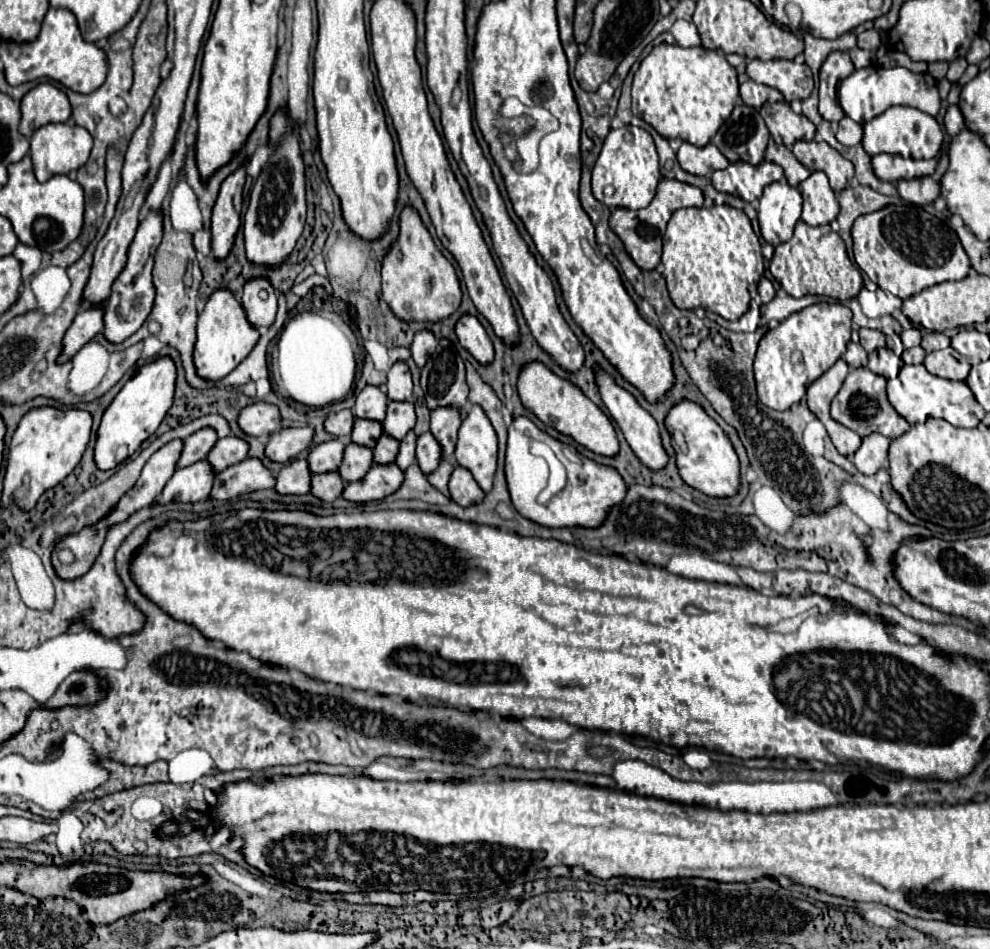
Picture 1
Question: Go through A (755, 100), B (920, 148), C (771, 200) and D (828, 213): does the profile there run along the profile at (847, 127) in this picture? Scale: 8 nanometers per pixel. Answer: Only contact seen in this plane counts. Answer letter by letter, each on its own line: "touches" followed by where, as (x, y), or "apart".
A: apart
B: touches (862, 133)
C: apart
D: apart

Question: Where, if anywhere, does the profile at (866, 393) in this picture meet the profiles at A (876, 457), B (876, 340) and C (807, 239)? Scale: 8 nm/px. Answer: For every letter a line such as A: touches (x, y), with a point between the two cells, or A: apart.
A: touches (878, 433)
B: apart
C: apart

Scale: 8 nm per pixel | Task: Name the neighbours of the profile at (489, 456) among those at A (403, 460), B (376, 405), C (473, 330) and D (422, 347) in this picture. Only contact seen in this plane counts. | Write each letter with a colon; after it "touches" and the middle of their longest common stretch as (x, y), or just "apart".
A: apart
B: apart
C: apart
D: apart

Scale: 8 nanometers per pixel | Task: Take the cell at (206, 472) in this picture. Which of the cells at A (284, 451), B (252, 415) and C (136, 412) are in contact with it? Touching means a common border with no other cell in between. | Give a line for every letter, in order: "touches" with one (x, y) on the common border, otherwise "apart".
A: apart
B: apart
C: apart

